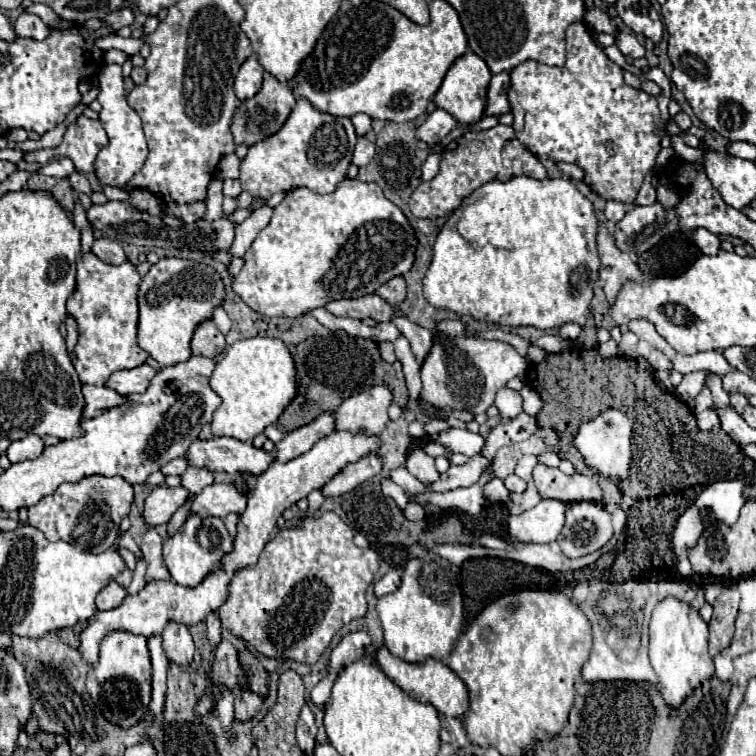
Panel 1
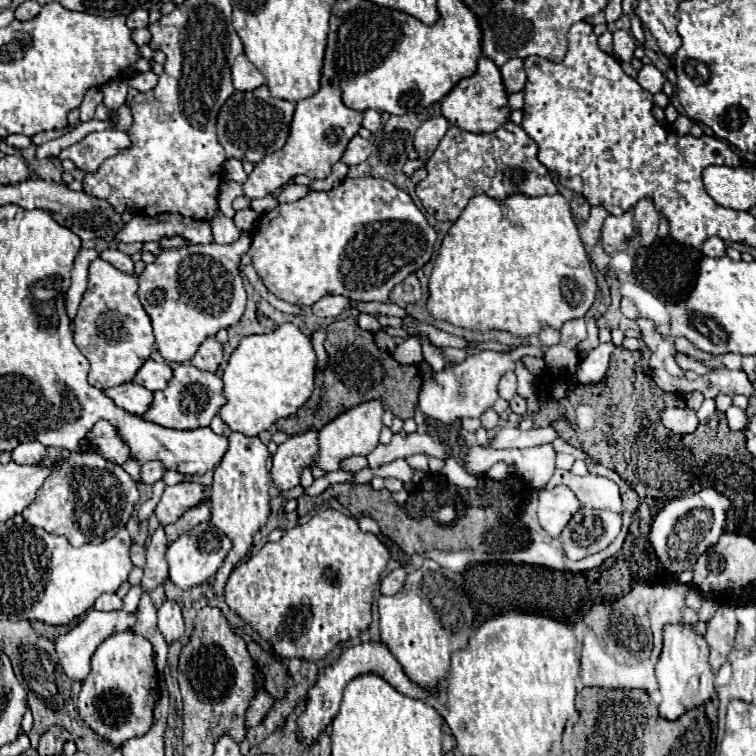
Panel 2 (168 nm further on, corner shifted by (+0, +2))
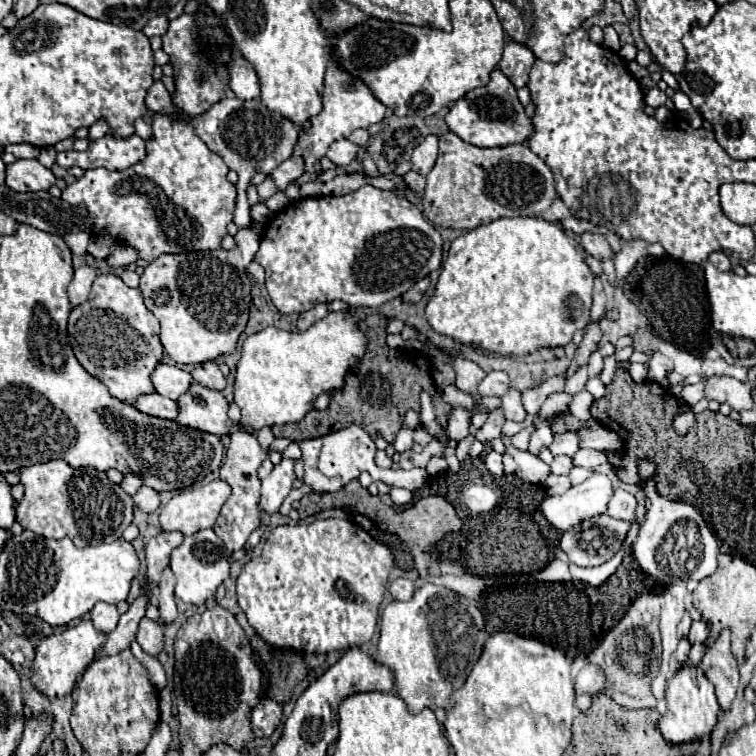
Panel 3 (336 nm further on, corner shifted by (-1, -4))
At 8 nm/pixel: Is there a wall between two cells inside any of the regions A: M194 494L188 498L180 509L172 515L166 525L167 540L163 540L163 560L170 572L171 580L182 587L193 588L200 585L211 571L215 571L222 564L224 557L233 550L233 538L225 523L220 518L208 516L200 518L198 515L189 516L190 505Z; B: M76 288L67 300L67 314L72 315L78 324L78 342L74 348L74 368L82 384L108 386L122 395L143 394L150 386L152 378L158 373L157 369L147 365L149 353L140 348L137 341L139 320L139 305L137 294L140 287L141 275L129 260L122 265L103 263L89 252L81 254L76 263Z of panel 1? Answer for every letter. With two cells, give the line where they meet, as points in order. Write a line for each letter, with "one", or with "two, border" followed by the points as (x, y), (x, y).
A: two, border (189, 516), (179, 528), (167, 538)
B: two, border (145, 363), (133, 368), (116, 370), (107, 379), (105, 385)

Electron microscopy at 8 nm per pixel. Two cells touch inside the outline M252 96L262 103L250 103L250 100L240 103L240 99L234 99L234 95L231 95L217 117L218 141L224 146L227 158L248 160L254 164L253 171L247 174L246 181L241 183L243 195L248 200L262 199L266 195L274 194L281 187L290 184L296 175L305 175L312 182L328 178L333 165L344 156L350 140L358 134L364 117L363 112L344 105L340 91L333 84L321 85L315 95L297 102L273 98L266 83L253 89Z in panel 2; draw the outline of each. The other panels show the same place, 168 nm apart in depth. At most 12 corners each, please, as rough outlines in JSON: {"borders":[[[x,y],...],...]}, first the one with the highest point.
{"borders":[[[227,99],[217,136],[227,158],[255,164],[286,144],[296,102]],[[333,84],[296,102],[282,149],[242,184],[262,199],[330,176],[364,114]]]}

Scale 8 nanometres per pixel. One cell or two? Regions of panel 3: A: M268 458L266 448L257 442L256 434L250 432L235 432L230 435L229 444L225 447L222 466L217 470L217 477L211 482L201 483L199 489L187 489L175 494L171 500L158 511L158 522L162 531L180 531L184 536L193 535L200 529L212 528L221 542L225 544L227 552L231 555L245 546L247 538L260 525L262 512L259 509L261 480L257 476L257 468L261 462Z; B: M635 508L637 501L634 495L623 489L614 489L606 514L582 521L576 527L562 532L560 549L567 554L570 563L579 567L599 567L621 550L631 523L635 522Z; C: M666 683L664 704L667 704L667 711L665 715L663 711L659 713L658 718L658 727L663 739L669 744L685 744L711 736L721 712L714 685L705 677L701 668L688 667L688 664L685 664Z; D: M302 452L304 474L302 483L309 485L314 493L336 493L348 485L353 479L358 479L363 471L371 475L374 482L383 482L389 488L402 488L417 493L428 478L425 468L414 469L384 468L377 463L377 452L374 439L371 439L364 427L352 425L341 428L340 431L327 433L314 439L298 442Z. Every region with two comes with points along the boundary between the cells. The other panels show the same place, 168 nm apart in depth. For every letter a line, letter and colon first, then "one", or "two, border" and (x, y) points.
A: two, border (217, 477), (224, 480), (230, 486), (231, 491), (222, 504), (212, 528)
B: two, border (606, 514), (619, 518), (631, 522)
C: one
D: one

